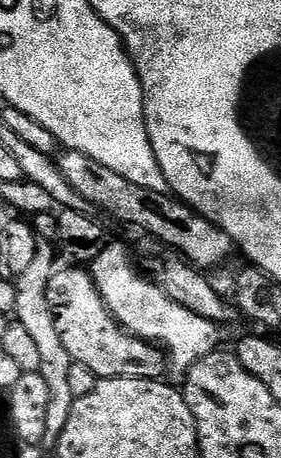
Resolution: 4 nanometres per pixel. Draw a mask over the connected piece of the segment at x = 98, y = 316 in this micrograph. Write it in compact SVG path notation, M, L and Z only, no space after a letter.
M65 267L58 268L57 274L50 281L47 287L47 299L49 300L53 318L55 319L55 327L59 331L59 339L63 339L63 347L67 347L67 355L71 355L71 359L83 363L83 367L91 367L91 371L97 378L104 379L106 377L147 377L150 379L157 379L162 376L161 372L167 369L167 358L160 348L156 345L150 345L148 341L144 341L141 337L134 337L133 334L128 333L120 323L113 318L112 311L105 305L105 300L101 298L101 292L97 290L97 283L93 280L92 272L83 270L81 267L73 267L77 269L65 269Z

